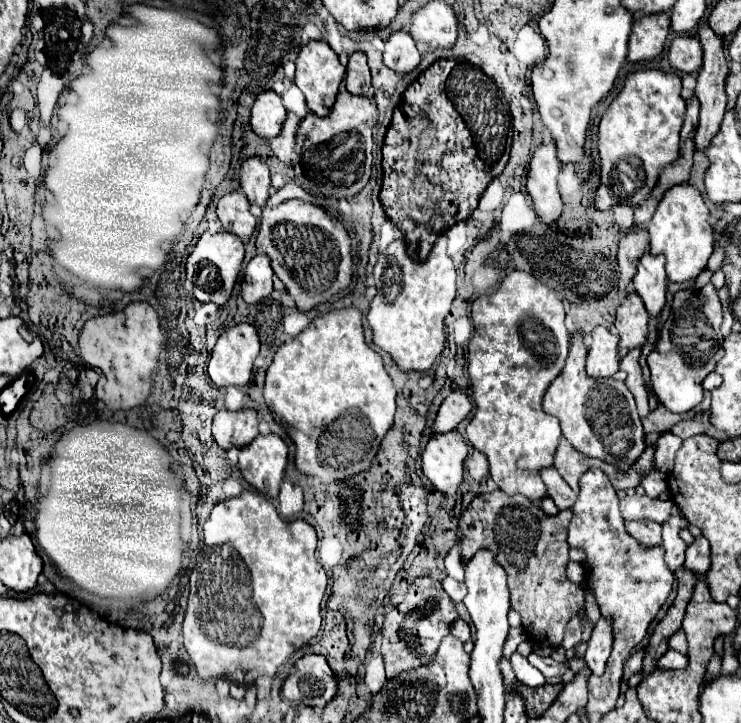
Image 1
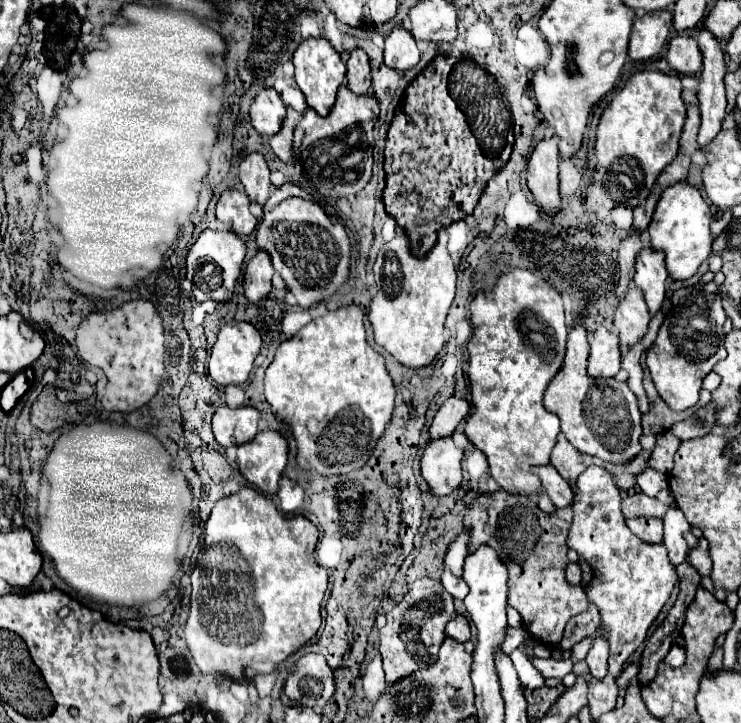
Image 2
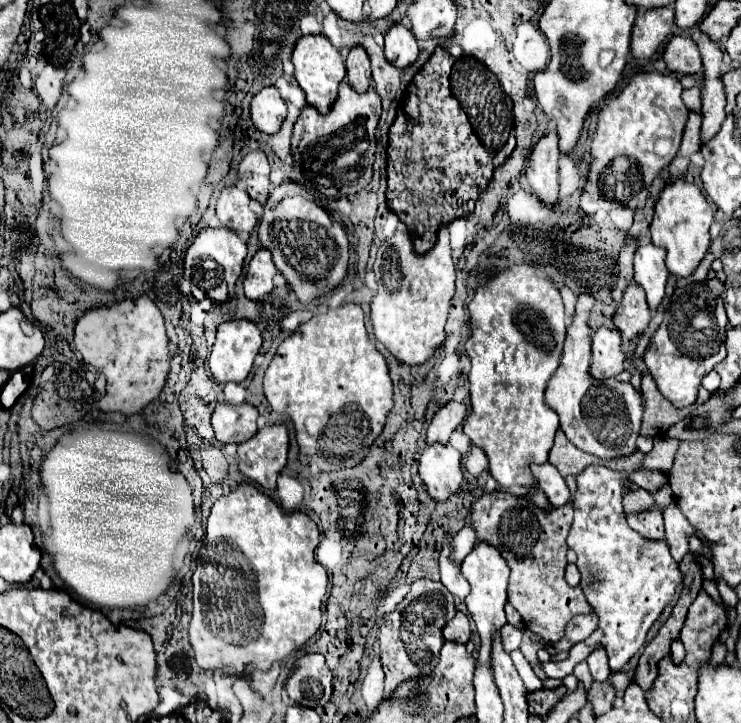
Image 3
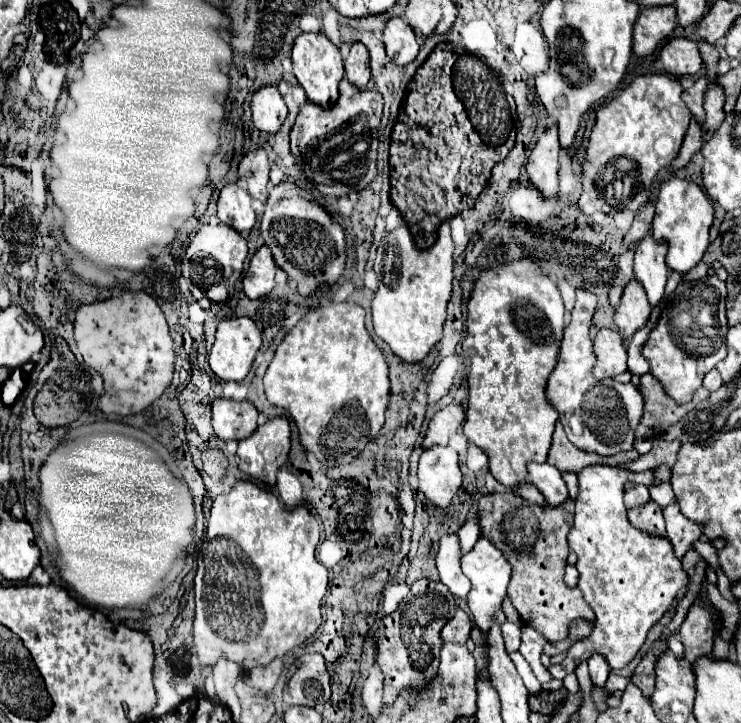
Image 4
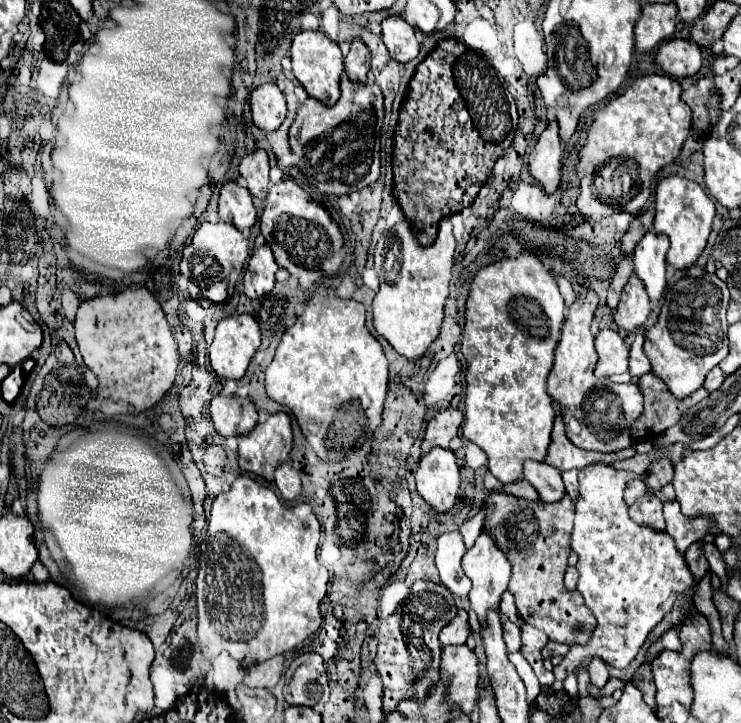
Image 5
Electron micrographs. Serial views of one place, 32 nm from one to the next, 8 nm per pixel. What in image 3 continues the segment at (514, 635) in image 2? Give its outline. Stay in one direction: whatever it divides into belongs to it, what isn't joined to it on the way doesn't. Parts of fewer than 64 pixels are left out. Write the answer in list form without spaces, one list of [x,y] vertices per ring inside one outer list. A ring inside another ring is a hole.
[[[506,624],[504,630],[502,630],[502,642],[504,642],[504,650],[510,654],[512,650],[516,650],[520,646],[520,640],[522,640],[522,630],[512,626],[512,624]]]

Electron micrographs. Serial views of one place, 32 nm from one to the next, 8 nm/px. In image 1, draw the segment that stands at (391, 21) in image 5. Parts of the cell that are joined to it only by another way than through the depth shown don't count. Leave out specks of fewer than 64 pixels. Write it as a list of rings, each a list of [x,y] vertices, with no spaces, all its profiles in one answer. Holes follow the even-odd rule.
[[[398,30],[386,40],[384,64],[398,74],[412,72],[420,64],[420,52],[406,30]]]

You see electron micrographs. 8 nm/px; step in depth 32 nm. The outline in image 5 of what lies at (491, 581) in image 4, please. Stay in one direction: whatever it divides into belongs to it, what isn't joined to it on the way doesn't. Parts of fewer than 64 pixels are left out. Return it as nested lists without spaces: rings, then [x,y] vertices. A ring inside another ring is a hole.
[[[482,530],[482,534],[476,538],[474,546],[470,550],[466,550],[464,558],[462,558],[462,568],[466,572],[466,576],[472,580],[472,590],[468,594],[470,598],[470,606],[472,610],[478,614],[480,624],[484,624],[486,620],[486,612],[490,608],[498,608],[502,592],[508,588],[508,580],[510,580],[510,562],[504,556],[504,552],[496,546],[492,534],[488,530]]]

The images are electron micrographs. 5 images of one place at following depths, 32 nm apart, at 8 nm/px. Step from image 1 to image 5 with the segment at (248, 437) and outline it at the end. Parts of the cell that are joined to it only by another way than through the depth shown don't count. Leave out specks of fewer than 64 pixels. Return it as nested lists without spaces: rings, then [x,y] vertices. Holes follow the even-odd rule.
[[[214,396],[210,402],[210,416],[220,436],[246,434],[258,422],[254,402],[242,396]]]

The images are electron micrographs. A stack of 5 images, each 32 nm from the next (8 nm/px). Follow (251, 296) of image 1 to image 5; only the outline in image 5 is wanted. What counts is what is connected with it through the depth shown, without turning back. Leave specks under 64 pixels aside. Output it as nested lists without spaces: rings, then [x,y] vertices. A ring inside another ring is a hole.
[[[268,244],[254,248],[250,262],[248,262],[248,268],[250,268],[250,272],[256,274],[256,278],[246,282],[246,296],[260,298],[260,296],[268,294],[274,288],[274,274],[278,270],[278,264],[276,264]]]

